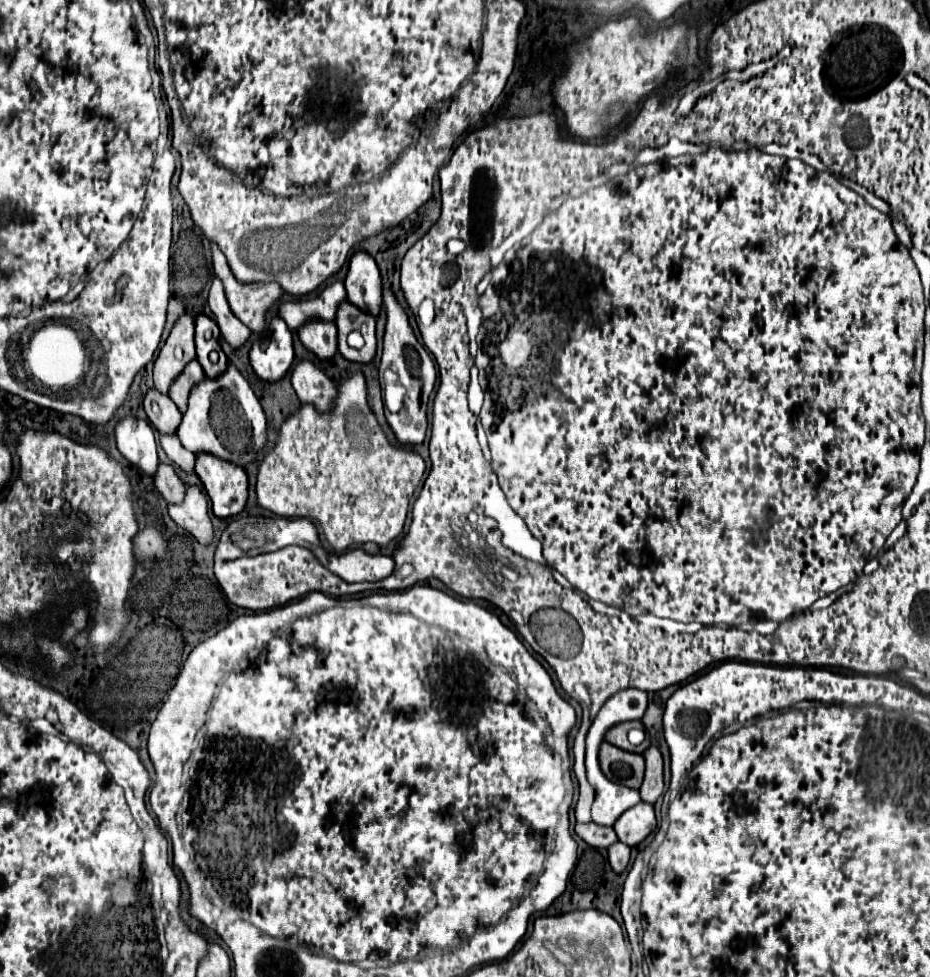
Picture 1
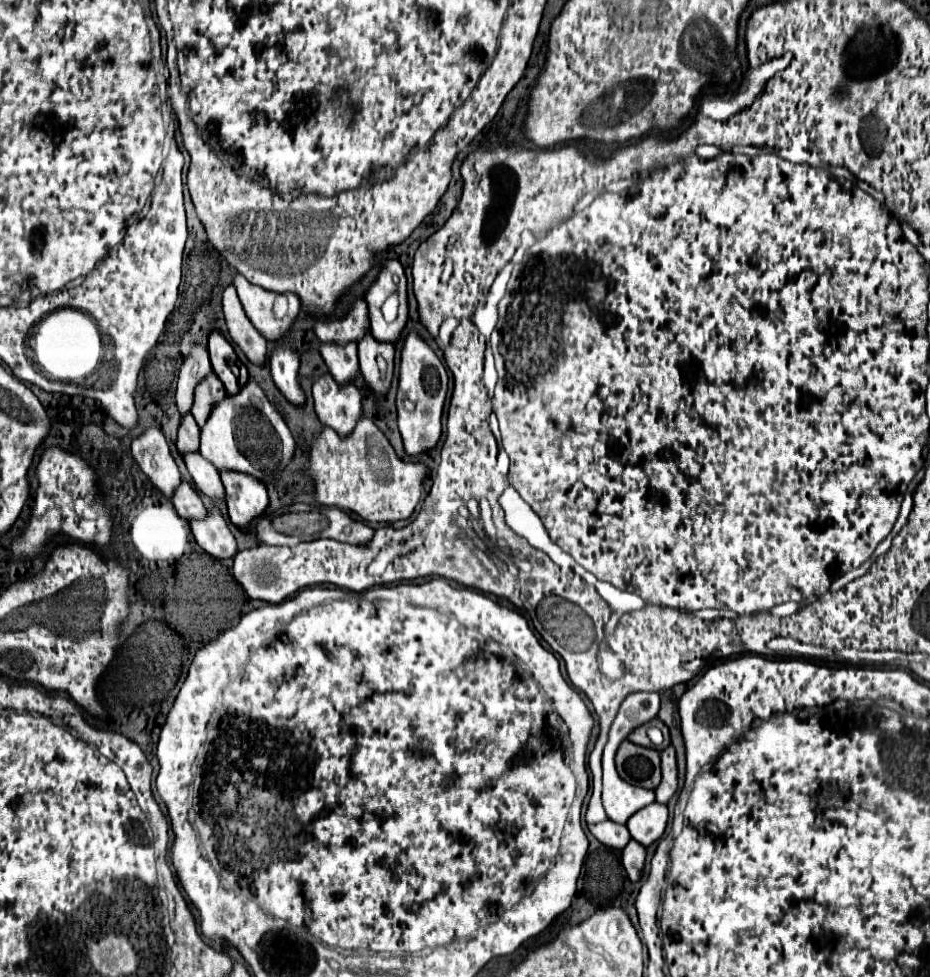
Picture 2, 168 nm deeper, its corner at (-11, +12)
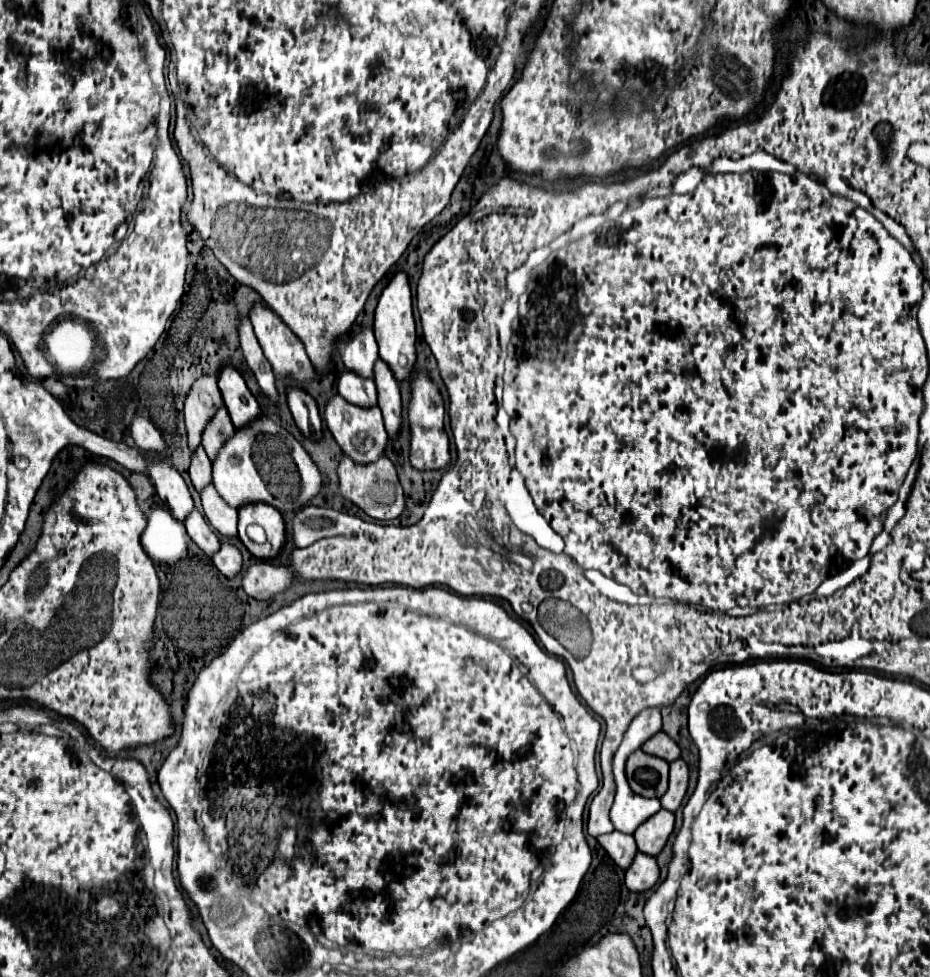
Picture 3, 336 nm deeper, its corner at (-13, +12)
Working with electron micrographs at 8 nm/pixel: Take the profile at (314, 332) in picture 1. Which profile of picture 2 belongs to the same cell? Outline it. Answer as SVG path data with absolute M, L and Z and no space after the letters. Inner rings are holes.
M320 344L320 354L336 382L350 382L358 374L356 344Z

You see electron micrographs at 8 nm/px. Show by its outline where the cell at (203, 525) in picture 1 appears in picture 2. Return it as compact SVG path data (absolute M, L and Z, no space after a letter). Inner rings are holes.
M206 508L206 516L202 520L190 520L192 534L198 546L214 558L232 558L238 548L236 540L220 512L220 508Z

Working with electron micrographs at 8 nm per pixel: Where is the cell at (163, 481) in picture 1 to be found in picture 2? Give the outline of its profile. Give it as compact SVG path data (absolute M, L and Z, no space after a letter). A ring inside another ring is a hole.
M182 478L182 484L178 484L178 490L174 490L174 496L172 496L172 504L176 508L176 512L190 520L190 518L202 518L206 514L204 510L204 502L198 494L198 490Z

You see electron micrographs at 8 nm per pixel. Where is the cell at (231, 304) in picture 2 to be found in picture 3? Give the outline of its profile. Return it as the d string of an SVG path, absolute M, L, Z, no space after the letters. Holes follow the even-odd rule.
M242 320L240 322L240 344L242 344L242 352L244 352L244 358L250 366L250 370L254 372L256 380L258 380L258 386L260 390L274 402L278 404L278 390L276 390L276 384L274 384L274 374L272 374L272 366L268 364L266 356L262 354L262 348L254 336L254 330L252 330L252 324L250 320Z

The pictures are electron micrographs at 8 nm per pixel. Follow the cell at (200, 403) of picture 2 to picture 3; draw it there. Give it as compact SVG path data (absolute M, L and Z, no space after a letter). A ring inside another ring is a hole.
M220 408L216 416L208 422L204 436L202 436L202 446L210 460L216 460L216 452L220 452L220 444L224 444L224 440L228 440L232 432L234 432L234 426L230 422L230 416L226 408Z

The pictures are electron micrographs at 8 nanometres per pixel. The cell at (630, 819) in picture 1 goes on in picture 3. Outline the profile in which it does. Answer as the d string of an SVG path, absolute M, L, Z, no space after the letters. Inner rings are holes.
M662 808L634 832L638 850L648 856L658 856L664 844L668 842L672 830L674 830L674 814Z

